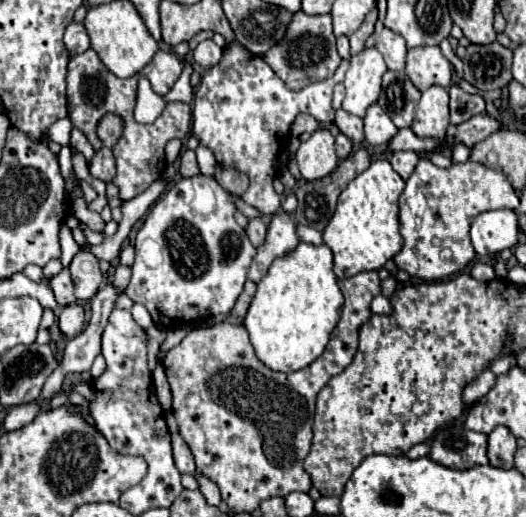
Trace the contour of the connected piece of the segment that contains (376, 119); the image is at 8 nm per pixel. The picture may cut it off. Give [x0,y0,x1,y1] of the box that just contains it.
[364,103,398,145]

